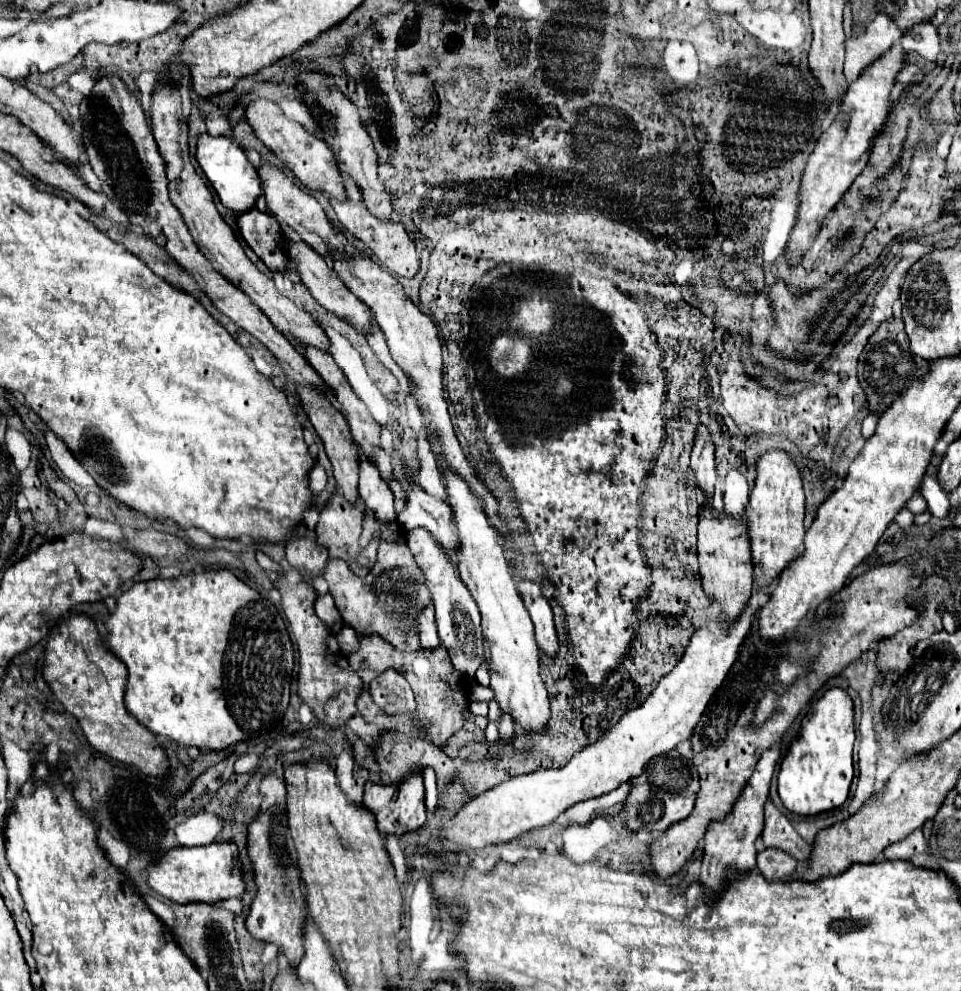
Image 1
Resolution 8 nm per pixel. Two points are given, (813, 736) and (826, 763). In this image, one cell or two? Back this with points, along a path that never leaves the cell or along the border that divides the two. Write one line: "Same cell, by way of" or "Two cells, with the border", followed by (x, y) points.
Same cell, by way of (823, 759)

